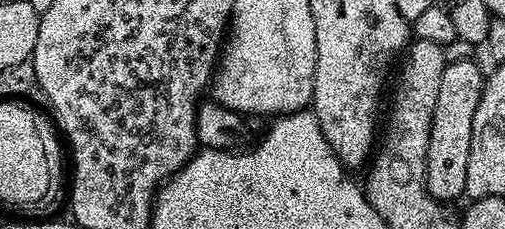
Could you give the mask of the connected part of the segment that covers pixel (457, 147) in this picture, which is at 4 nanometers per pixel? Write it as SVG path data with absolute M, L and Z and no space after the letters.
M467 58L464 60L450 60L449 63L443 67L444 78L440 78L440 98L436 98L436 110L430 119L430 141L428 142L428 154L426 155L426 189L434 195L435 200L443 202L451 202L459 195L460 197L465 193L465 178L467 177L468 169L468 152L471 149L472 141L472 122L476 115L477 106L480 103L482 86L484 81L484 72L481 72L476 65L473 64L473 59Z

